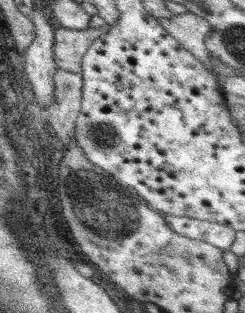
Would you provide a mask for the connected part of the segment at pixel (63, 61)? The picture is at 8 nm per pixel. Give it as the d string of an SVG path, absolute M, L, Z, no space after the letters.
M108 24L99 28L76 30L66 27L56 28L53 51L57 68L80 73L81 62L89 46L109 28Z

